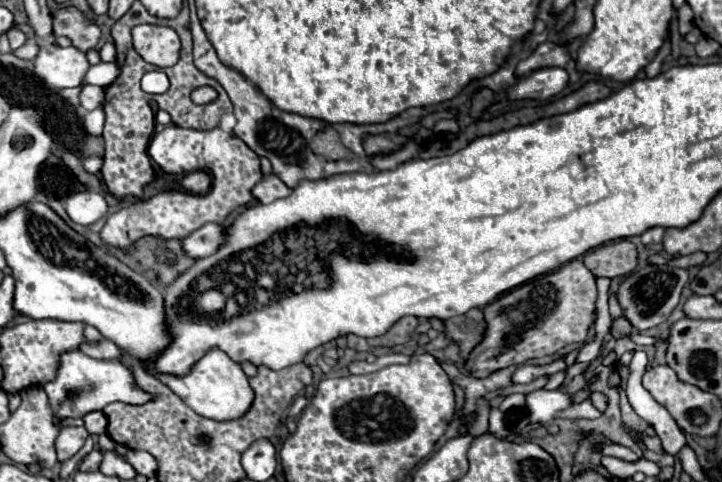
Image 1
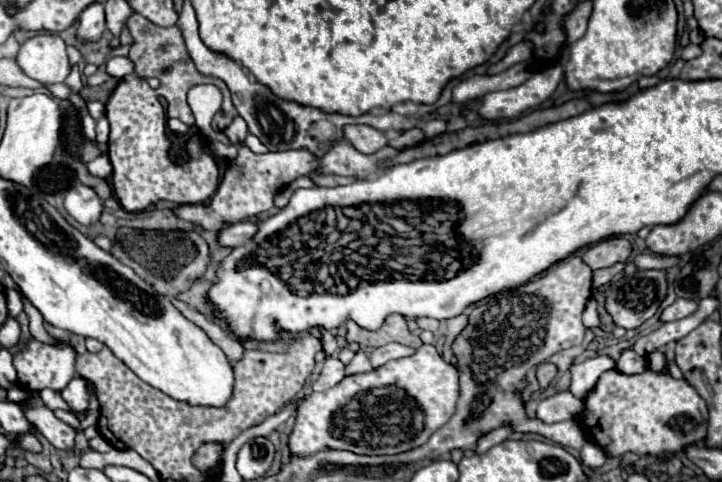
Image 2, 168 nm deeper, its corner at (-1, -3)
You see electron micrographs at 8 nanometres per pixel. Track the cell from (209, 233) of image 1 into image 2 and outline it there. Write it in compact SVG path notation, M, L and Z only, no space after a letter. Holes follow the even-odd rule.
M240 221L240 223L234 223L232 227L220 231L220 243L228 245L228 247L240 247L240 245L248 243L256 235L256 231L258 231L256 223Z

